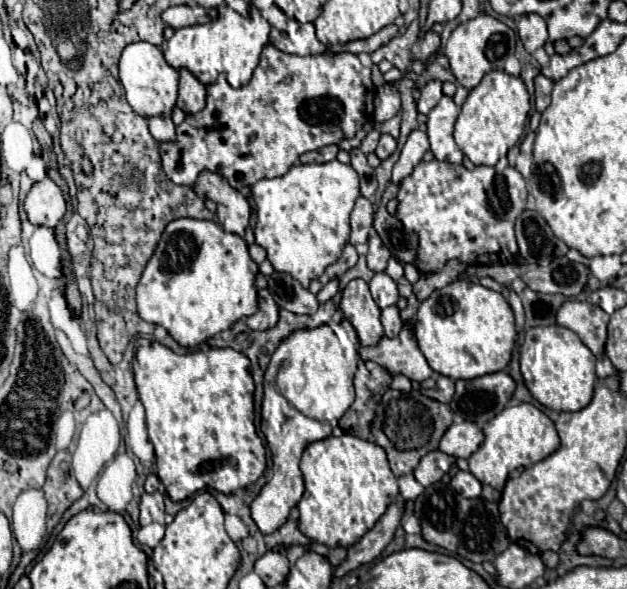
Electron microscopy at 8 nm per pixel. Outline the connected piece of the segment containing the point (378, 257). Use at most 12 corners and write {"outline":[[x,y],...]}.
{"outline":[[376,232],[368,238],[368,268],[386,270],[390,250]]}

